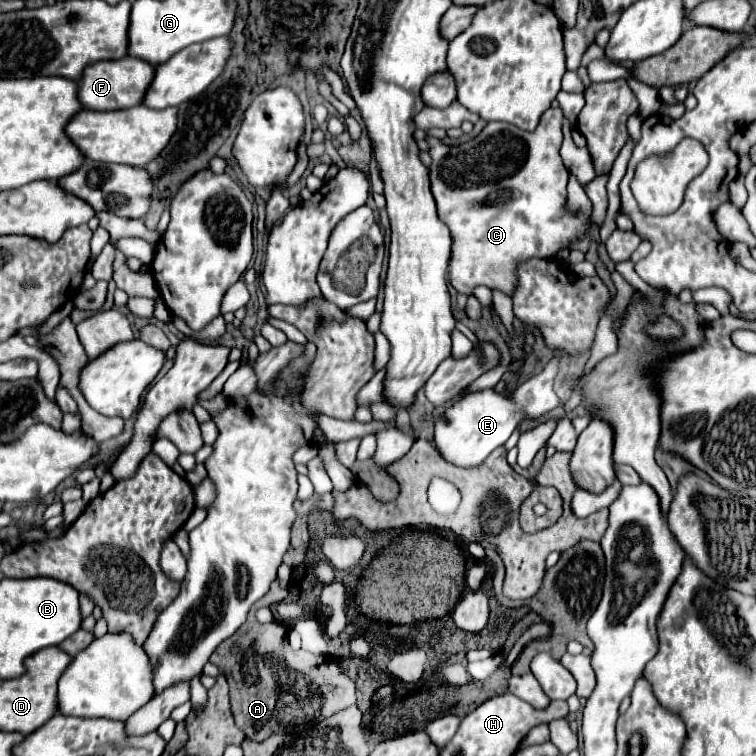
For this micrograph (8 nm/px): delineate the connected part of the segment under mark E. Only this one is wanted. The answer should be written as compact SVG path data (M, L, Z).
M550 360L542 374L528 378L516 386L506 386L506 392L496 392L496 388L486 388L464 396L464 400L456 402L442 420L434 426L434 442L440 454L456 464L456 466L476 466L486 460L486 456L502 446L516 428L522 426L524 420L538 420L546 412L558 407L558 398L554 394L554 378L558 374L556 360Z

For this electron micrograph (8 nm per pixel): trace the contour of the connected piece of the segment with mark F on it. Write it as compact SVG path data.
M124 56L120 60L100 60L88 64L78 82L78 98L86 110L116 110L132 108L142 102L148 84L152 82L154 66L144 60Z

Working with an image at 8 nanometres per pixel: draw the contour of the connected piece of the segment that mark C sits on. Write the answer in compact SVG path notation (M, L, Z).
M550 108L548 112L544 112L536 132L524 132L512 124L504 124L504 122L488 122L486 128L470 142L460 144L460 146L446 146L442 144L438 138L428 138L430 142L430 154L432 154L432 168L430 168L430 182L432 182L432 194L436 198L438 204L438 218L450 228L452 238L454 238L454 246L452 246L452 258L450 258L450 280L454 284L454 288L458 292L464 294L472 294L472 290L478 284L486 284L488 288L500 288L506 294L512 294L514 286L516 286L516 264L528 258L550 258L556 256L562 248L568 248L570 242L578 240L580 236L586 236L590 230L590 222L588 218L582 216L570 216L566 212L566 182L568 182L568 174L566 174L566 166L562 164L560 156L561 144L563 141L562 134L562 110L560 108Z

